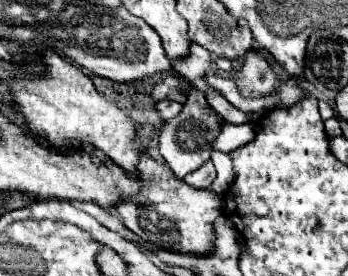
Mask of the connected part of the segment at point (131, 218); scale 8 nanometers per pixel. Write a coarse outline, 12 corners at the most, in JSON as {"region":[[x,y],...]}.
{"region":[[140,159],[118,215],[144,241],[208,257],[222,197]]}

